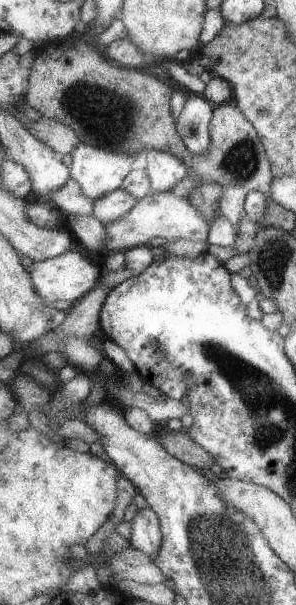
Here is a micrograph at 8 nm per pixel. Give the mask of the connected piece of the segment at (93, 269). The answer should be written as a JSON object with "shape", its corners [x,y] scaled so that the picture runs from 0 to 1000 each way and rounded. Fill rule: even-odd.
{"shape":[[[236,413],[193,425],[152,431],[111,433],[101,445],[118,478],[152,499],[189,499],[189,496],[274,498],[324,471],[351,455],[351,440],[324,436],[311,426],[284,423],[264,413]]]}

